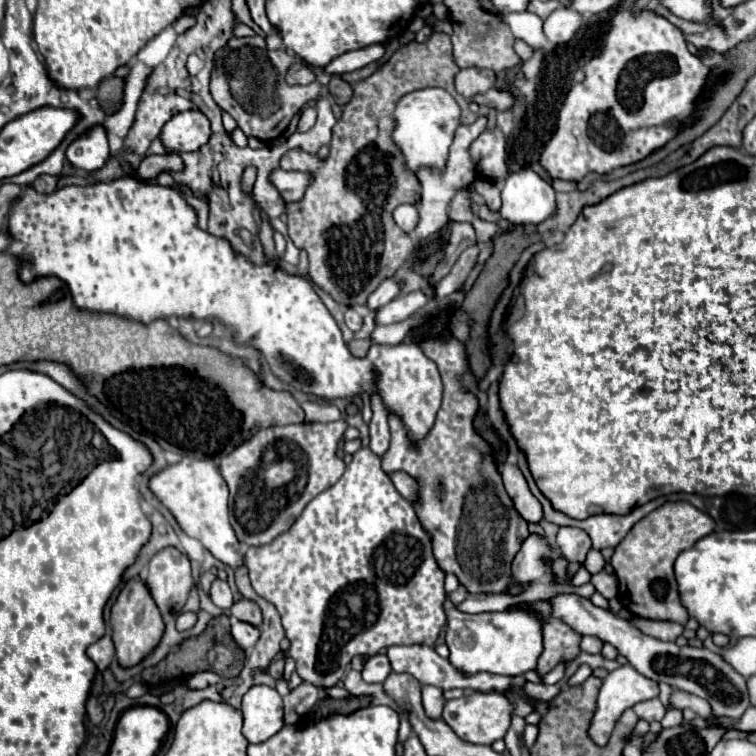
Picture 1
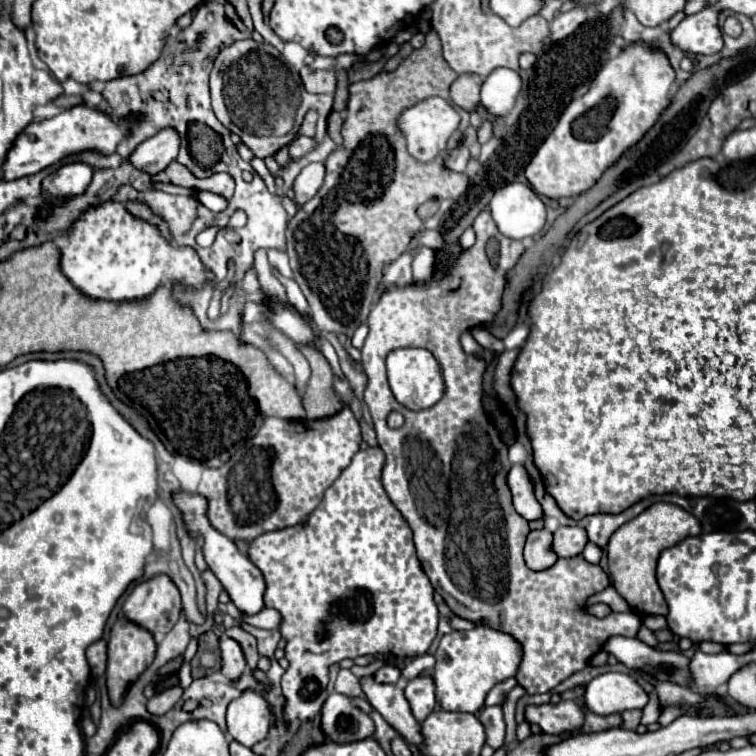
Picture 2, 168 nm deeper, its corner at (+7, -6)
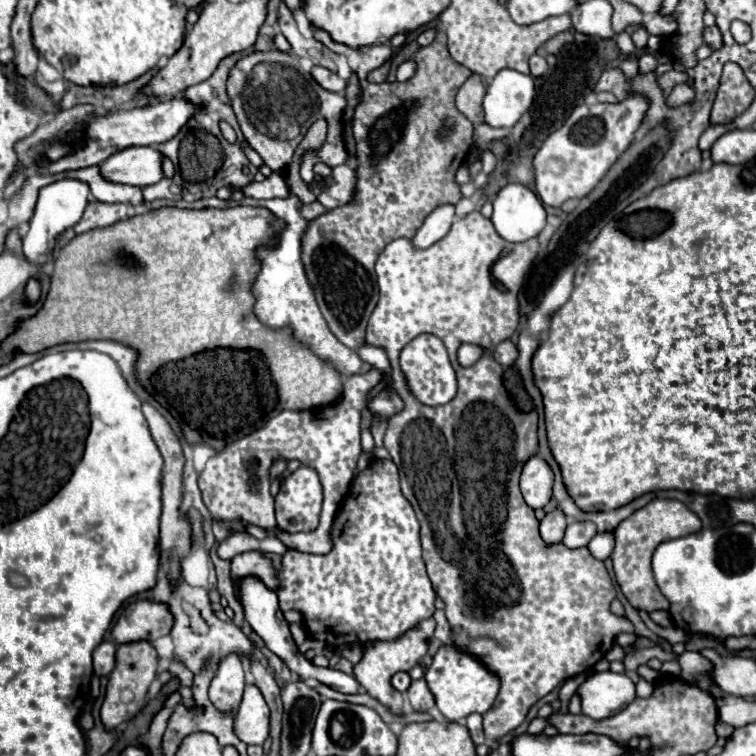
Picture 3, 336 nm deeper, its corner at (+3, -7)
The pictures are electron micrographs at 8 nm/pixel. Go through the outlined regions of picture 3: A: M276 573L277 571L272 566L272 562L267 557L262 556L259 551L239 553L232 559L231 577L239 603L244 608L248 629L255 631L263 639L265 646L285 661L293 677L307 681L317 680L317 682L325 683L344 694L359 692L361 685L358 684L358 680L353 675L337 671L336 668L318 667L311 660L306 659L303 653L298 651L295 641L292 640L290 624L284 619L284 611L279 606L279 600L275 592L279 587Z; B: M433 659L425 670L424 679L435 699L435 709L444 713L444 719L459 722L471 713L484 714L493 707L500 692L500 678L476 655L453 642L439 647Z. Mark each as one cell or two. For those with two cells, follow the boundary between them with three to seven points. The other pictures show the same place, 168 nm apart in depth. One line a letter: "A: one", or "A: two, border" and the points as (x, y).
A: two, border (274, 590), (254, 574), (246, 574), (236, 581), (238, 596)
B: one

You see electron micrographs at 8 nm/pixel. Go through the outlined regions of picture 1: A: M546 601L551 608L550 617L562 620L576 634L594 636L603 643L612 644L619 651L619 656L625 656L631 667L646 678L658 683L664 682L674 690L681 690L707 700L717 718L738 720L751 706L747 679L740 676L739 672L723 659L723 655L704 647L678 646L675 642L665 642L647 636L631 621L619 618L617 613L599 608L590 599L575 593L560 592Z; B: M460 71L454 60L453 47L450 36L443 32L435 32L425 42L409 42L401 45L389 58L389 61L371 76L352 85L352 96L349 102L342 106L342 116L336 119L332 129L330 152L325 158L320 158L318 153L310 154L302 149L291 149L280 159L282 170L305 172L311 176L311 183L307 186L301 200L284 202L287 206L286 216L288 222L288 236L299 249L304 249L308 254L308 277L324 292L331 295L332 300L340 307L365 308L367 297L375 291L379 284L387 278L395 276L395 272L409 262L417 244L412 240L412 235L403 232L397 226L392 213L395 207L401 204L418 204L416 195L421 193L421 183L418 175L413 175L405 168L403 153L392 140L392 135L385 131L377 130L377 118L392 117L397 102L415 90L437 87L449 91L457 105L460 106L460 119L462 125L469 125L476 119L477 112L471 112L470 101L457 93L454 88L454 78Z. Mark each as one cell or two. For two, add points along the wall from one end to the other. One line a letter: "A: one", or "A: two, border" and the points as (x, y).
A: one
B: one

